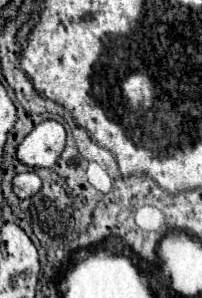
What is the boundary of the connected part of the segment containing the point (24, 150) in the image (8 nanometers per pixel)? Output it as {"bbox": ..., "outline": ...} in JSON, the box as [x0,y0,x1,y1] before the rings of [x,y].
{"bbox":[18,120,66,168],"outline":[[[56,120],[40,122],[18,146],[18,160],[34,168],[52,168],[66,146],[66,128]]]}

